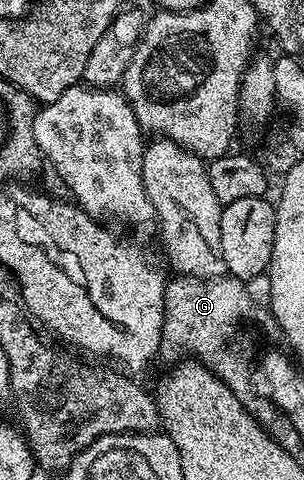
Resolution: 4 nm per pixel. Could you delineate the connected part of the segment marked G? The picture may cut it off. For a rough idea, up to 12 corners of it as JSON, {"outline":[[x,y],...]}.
{"outline":[[174,274],[158,356],[197,358],[231,388],[252,368],[230,348],[274,332],[269,307],[232,275]]}

